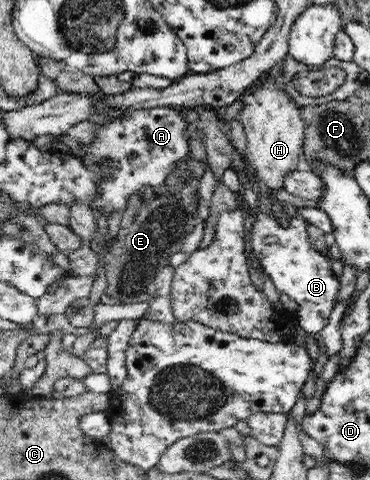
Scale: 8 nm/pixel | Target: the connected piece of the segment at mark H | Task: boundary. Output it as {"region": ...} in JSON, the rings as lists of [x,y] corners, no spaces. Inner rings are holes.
{"region":[[[265,76],[263,80],[251,86],[248,93],[253,94],[253,102],[246,104],[239,114],[247,135],[247,153],[256,172],[256,179],[265,180],[265,186],[283,188],[283,176],[290,175],[303,167],[303,140],[306,139],[306,124],[287,94],[272,86],[274,79]]]}

